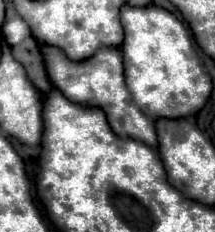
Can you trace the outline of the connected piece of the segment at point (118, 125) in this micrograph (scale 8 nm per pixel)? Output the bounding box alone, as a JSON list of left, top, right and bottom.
[39,44,157,148]

